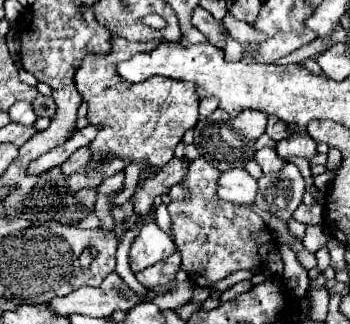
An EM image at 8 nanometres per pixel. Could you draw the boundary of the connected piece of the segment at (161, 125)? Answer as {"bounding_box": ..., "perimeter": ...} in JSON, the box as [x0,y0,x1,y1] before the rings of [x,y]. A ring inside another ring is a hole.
{"bounding_box":[76,40,200,170],"perimeter":[[[114,40],[110,54],[92,54],[84,58],[84,64],[76,72],[76,86],[82,98],[88,102],[88,122],[92,126],[102,126],[90,144],[94,160],[102,158],[104,154],[114,154],[132,162],[146,160],[146,170],[148,166],[162,168],[174,158],[174,148],[182,140],[184,132],[196,124],[200,98],[196,94],[194,82],[182,82],[164,76],[150,76],[140,84],[128,84],[122,80],[116,64],[132,58],[138,52],[142,52],[140,42],[134,44],[126,40]]]}

